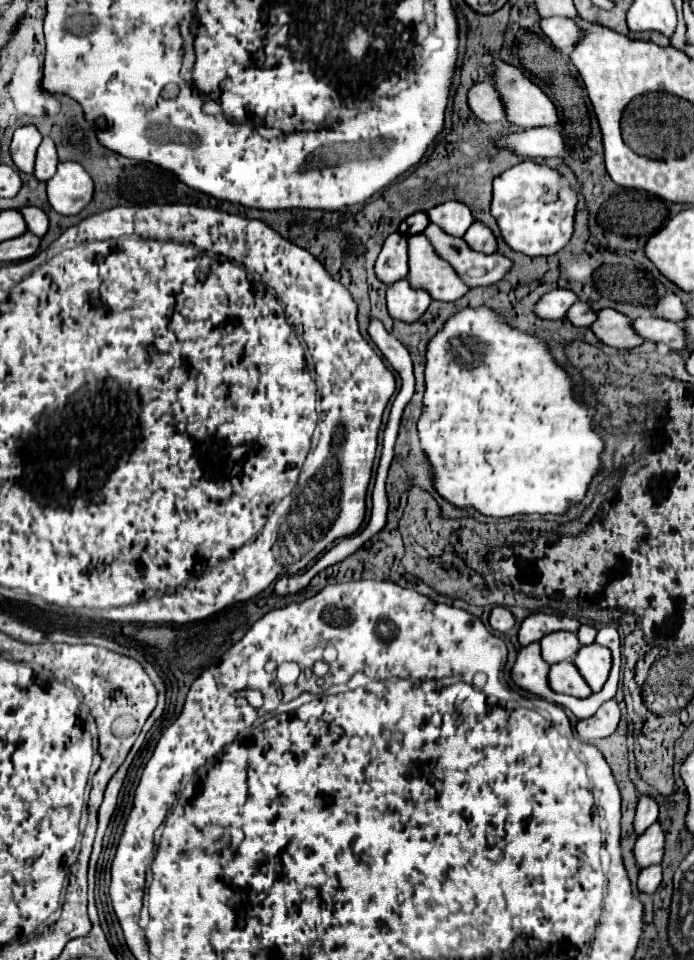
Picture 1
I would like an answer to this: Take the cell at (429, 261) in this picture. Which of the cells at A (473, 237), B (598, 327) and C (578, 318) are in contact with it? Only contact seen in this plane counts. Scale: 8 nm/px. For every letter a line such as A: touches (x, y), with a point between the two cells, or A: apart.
A: apart
B: apart
C: apart

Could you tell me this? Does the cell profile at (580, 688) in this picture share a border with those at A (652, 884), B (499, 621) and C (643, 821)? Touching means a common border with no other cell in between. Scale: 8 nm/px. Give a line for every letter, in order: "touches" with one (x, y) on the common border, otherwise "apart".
A: apart
B: apart
C: apart

